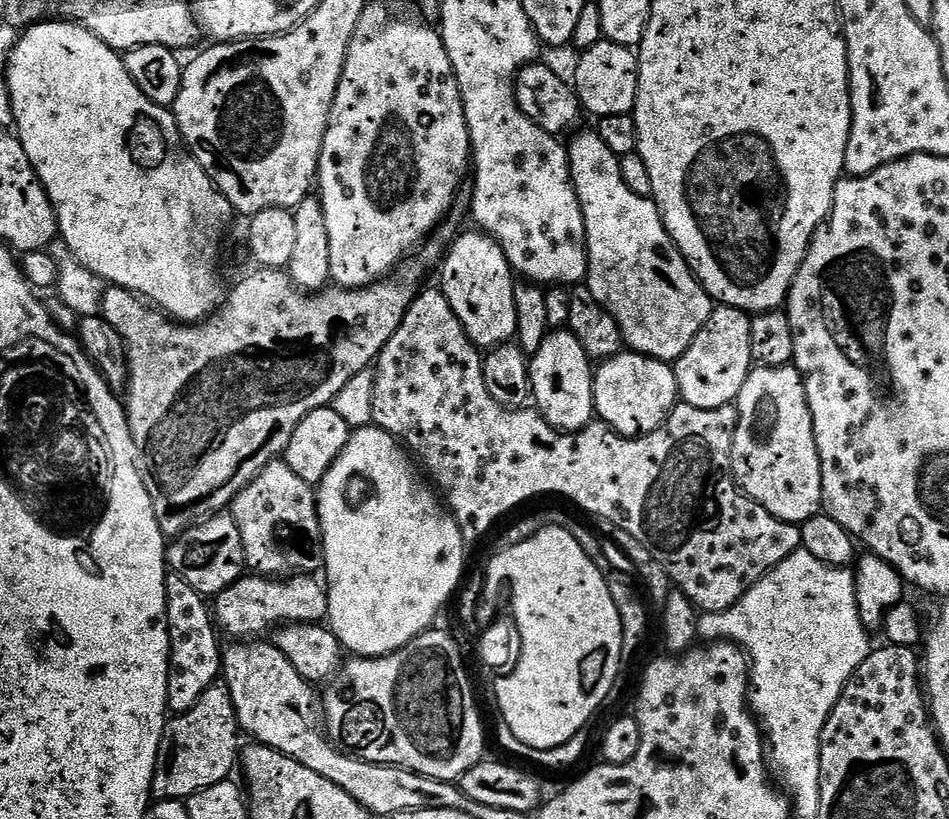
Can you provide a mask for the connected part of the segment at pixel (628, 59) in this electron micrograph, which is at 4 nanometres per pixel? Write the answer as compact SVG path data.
M606 39L583 49L574 81L574 91L580 98L583 111L593 112L596 118L610 114L629 115L636 106L636 91L640 65L633 49L623 48L620 44L611 44Z

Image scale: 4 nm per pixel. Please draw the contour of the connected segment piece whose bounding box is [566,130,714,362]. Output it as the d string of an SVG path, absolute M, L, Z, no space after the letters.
M596 131L579 132L575 133L577 136L572 141L567 142L566 149L568 172L572 175L572 185L584 219L584 246L588 249L586 286L596 301L618 322L625 345L631 351L652 356L656 360L675 362L704 329L714 301L673 244L656 208L656 201L634 194L634 190L626 186L620 169L620 157L612 153L610 146L602 142Z

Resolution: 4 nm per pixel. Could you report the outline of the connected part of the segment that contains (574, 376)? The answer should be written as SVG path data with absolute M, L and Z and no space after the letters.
M567 330L549 331L542 346L531 353L528 365L535 411L558 432L581 432L594 420L596 403L592 389L593 375L594 361L586 354L582 342L578 342L575 334Z

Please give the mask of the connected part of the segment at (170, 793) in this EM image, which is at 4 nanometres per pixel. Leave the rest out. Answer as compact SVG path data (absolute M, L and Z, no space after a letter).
M213 686L202 694L202 698L193 708L173 715L165 723L164 737L160 743L160 753L156 759L156 773L152 779L152 794L157 801L187 801L189 796L198 790L206 790L206 786L214 786L218 782L229 779L233 775L232 767L237 767L238 753L241 751L240 736L242 729L236 720L236 711L227 687Z

